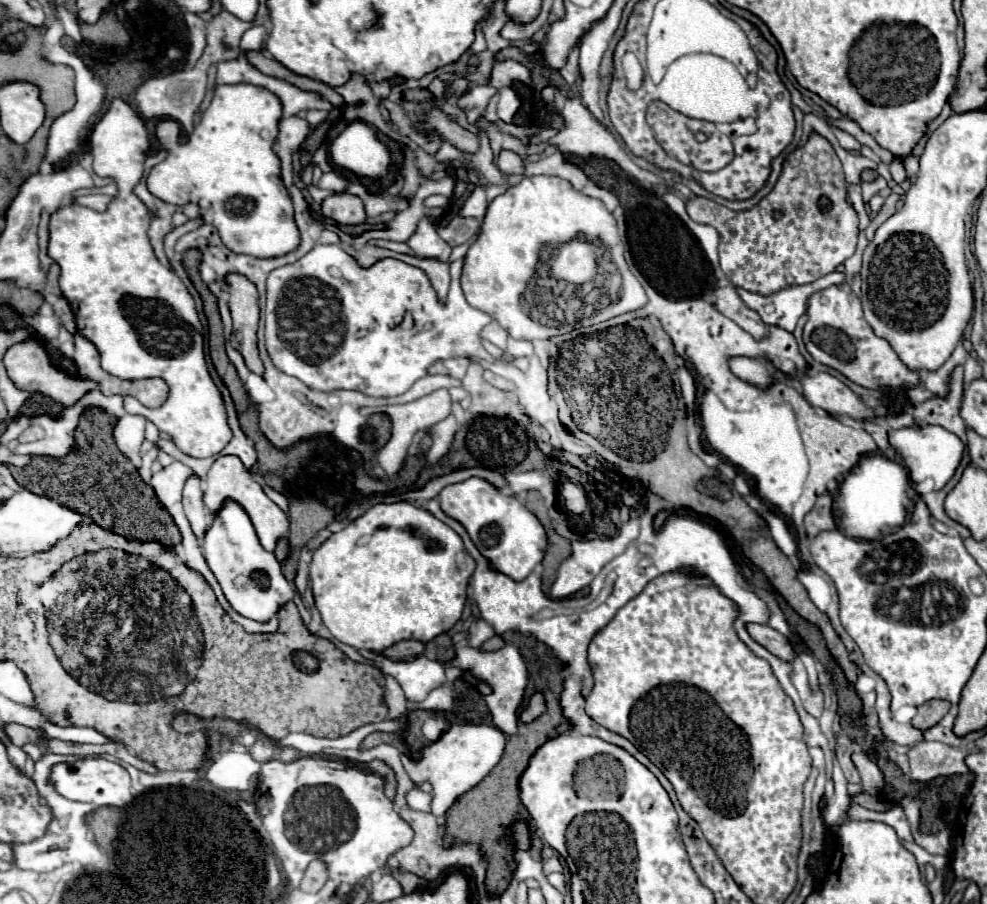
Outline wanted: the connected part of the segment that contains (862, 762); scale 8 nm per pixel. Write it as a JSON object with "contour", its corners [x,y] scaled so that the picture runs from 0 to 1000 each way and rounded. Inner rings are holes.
{"contour":[[[864,832],[862,838],[864,838],[864,845],[870,852],[872,872],[880,878],[889,878],[895,872],[895,856],[893,856],[889,843],[876,832]]]}

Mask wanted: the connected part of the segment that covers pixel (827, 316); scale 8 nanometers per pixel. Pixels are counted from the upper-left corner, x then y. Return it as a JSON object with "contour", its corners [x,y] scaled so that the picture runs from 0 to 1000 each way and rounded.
{"contour":[[[858,312],[826,323],[818,336],[818,350],[820,354],[814,365],[814,376],[820,392],[828,400],[846,407],[862,423],[876,429],[927,429],[925,425],[931,423],[931,414],[919,409],[919,405],[911,398],[901,378],[891,374],[882,365],[882,361],[874,352],[872,332],[864,325]]]}

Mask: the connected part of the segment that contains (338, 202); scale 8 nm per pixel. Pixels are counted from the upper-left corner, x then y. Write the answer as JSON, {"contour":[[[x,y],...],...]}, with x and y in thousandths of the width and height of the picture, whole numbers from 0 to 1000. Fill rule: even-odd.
{"contour":[[[354,212],[335,215],[333,219],[327,221],[325,230],[327,230],[327,239],[341,246],[341,248],[358,250],[358,248],[368,248],[372,241],[368,221],[360,215],[354,215]]]}

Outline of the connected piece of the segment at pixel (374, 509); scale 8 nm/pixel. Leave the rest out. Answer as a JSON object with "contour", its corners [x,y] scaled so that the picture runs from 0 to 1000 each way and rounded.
{"contour":[[[408,553],[408,555],[400,555],[400,558],[380,558],[368,571],[360,573],[358,577],[354,577],[348,586],[335,591],[317,611],[317,619],[315,619],[313,633],[315,633],[315,650],[317,650],[317,659],[319,659],[319,670],[321,670],[323,679],[325,679],[327,690],[333,695],[333,699],[343,710],[354,712],[354,715],[358,715],[362,719],[388,721],[388,719],[392,719],[394,715],[398,715],[400,710],[406,710],[406,708],[425,708],[425,710],[433,712],[441,704],[455,699],[467,686],[467,679],[469,679],[469,673],[471,673],[471,666],[473,666],[473,648],[475,648],[475,642],[477,642],[477,637],[481,633],[481,624],[483,624],[481,617],[471,608],[467,593],[457,582],[453,582],[451,577],[441,573],[435,564],[429,564],[427,560],[420,560],[418,555]]]}

